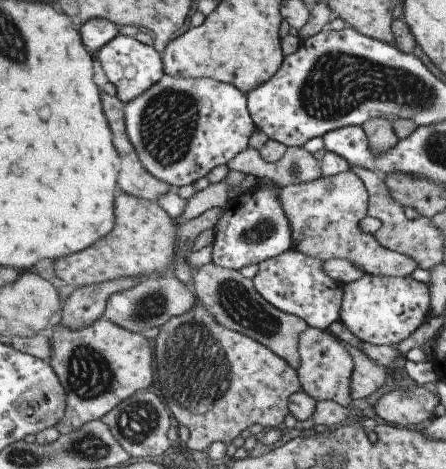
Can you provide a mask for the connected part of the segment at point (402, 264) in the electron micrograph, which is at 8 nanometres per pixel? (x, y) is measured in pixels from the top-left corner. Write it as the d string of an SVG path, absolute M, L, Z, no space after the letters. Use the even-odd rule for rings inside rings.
M354 170L314 180L278 187L275 190L282 212L288 221L291 248L307 257L344 259L367 275L408 276L417 266L410 258L385 249L373 234L365 233L359 222L367 214L368 195Z

